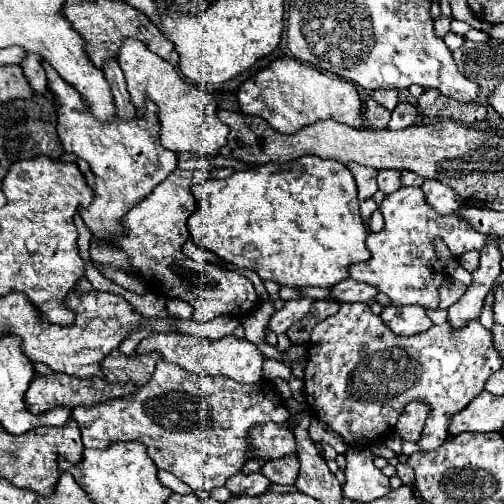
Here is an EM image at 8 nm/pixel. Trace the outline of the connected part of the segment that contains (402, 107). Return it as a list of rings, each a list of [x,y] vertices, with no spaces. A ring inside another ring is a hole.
[[[399,103],[391,113],[389,129],[405,129],[413,125],[415,119],[417,119],[417,107],[411,103]]]

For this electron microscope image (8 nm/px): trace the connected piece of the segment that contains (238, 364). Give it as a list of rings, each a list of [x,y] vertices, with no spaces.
[[[153,333],[145,339],[135,349],[139,355],[157,351],[163,355],[165,361],[179,365],[181,369],[195,373],[195,375],[225,375],[231,379],[237,379],[239,383],[257,383],[263,377],[263,353],[257,349],[257,345],[249,343],[247,339],[237,339],[233,335],[227,335],[219,341],[209,341],[201,339],[195,335],[181,335],[181,333]]]

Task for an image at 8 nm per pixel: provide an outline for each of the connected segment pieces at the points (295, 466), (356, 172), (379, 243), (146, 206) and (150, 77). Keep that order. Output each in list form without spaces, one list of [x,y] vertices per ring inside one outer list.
[[[295,453],[267,461],[261,473],[277,485],[293,485],[299,475],[299,457]]]
[[[349,163],[347,165],[357,181],[357,189],[359,189],[359,201],[365,201],[369,197],[373,197],[377,193],[377,183],[375,183],[375,177],[377,177],[377,171],[373,167],[363,167],[363,165],[357,165],[357,163]]]
[[[399,187],[381,201],[379,211],[385,217],[385,227],[379,233],[369,233],[367,249],[371,251],[371,259],[351,267],[351,279],[371,283],[385,293],[393,305],[421,305],[425,309],[437,309],[439,289],[449,275],[445,261],[435,253],[433,239],[441,239],[451,257],[459,259],[471,249],[479,251],[485,243],[485,235],[475,231],[463,217],[459,217],[459,213],[437,213],[427,205],[419,187]]]
[[[175,169],[165,181],[161,181],[153,189],[151,195],[147,195],[139,205],[127,213],[127,217],[123,219],[127,237],[119,237],[115,241],[115,245],[131,257],[133,267],[141,273],[143,281],[147,281],[157,295],[171,297],[171,299],[183,299],[189,305],[193,305],[195,311],[199,311],[199,313],[203,311],[201,305],[207,303],[205,315],[193,315],[193,319],[197,323],[207,323],[219,315],[241,317],[241,315],[249,313],[249,309],[253,309],[259,299],[253,283],[245,275],[223,269],[213,263],[197,263],[197,261],[185,257],[181,251],[185,239],[189,237],[187,219],[197,207],[191,187],[205,183],[205,181],[207,181],[207,171]]]
[[[127,39],[117,57],[119,67],[127,79],[127,91],[131,93],[131,103],[137,113],[145,113],[145,101],[151,99],[159,107],[159,123],[161,123],[161,145],[175,153],[193,153],[195,157],[213,159],[219,149],[227,143],[229,127],[219,121],[217,105],[213,95],[201,91],[195,83],[189,83],[179,77],[175,67],[163,59],[159,59],[153,51],[149,51],[141,41]]]

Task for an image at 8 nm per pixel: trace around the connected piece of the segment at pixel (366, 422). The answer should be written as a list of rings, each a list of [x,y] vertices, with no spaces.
[[[343,303],[335,315],[315,325],[311,331],[308,351],[309,369],[304,378],[305,393],[311,393],[308,406],[319,419],[327,421],[333,431],[337,431],[341,437],[347,437],[345,443],[355,447],[367,447],[377,441],[375,437],[384,438],[393,432],[403,405],[411,401],[421,401],[430,407],[417,444],[422,451],[439,447],[447,439],[451,415],[463,411],[485,389],[485,381],[503,365],[503,357],[493,345],[491,331],[485,329],[479,321],[469,321],[461,329],[453,329],[449,323],[433,325],[419,335],[401,337],[395,335],[383,323],[383,319],[369,309],[367,303]]]

